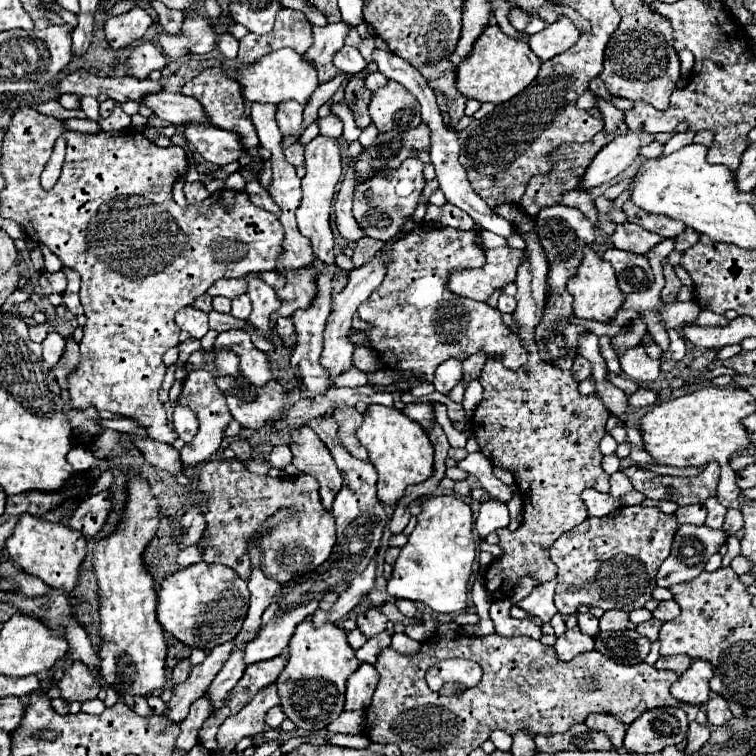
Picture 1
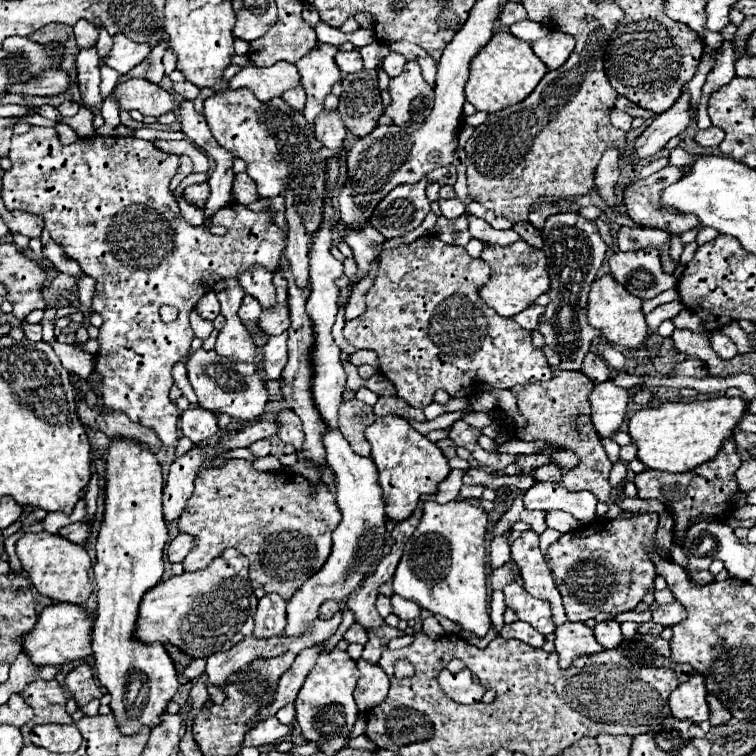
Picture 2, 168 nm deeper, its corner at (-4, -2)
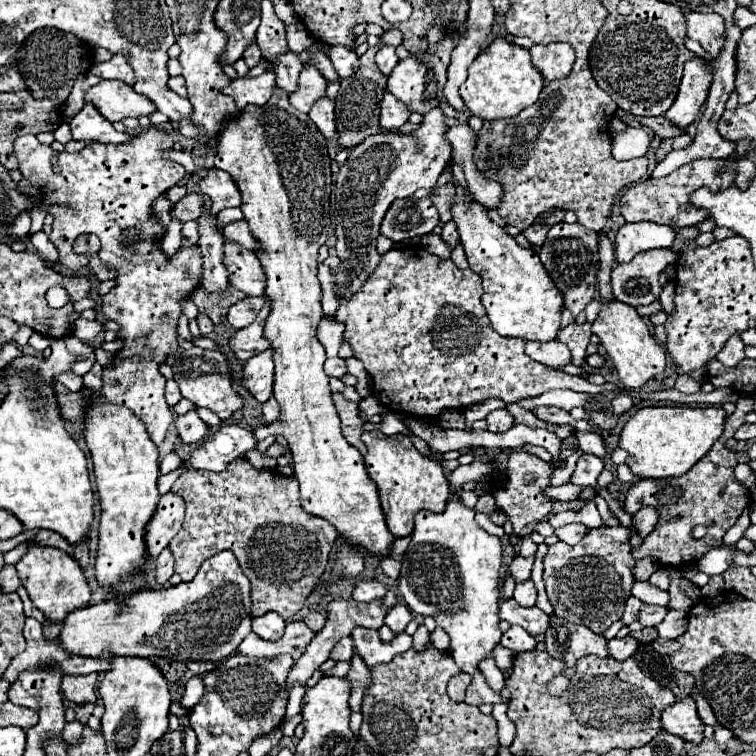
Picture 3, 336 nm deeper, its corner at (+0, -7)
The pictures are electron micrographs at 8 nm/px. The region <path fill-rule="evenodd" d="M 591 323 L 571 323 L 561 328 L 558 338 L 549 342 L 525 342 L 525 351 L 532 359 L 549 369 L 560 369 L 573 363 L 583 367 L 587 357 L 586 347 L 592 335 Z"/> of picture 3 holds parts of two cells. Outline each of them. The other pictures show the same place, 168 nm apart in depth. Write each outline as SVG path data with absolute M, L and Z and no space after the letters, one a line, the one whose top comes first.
M585 322L584 324L571 323L566 328L561 328L558 332L557 341L561 341L564 345L568 346L572 356L572 363L577 367L583 367L587 357L586 347L590 343L592 335L591 323Z
M561 341L525 342L525 351L532 359L549 369L560 369L572 363L570 349Z

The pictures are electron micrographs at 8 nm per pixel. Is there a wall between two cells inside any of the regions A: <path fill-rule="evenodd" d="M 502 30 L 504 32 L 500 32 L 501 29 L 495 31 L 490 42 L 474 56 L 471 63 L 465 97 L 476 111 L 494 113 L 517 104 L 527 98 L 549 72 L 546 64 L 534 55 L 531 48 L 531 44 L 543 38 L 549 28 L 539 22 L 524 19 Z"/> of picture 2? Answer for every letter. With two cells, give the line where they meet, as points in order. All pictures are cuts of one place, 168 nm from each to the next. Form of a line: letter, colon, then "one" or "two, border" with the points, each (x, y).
A: two, border (507, 28), (513, 35), (530, 44)

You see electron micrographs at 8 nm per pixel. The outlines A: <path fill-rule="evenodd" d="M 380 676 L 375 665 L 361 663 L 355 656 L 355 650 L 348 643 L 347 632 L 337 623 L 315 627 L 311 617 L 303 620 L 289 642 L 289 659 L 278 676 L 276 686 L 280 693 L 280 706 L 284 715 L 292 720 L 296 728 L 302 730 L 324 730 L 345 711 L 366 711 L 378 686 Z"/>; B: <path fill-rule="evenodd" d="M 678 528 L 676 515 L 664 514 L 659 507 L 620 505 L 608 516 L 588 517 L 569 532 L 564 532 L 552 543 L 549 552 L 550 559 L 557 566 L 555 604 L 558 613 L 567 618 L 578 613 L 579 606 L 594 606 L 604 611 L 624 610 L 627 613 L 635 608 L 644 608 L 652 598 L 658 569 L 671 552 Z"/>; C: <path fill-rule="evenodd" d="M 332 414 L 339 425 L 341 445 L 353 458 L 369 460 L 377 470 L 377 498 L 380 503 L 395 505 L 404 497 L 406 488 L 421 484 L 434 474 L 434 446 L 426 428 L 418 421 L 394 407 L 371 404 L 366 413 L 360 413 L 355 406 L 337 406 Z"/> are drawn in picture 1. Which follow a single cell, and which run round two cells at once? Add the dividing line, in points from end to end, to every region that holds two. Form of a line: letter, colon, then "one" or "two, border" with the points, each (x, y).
A: two, border (361, 663), (347, 678), (343, 706), (345, 710)
B: one
C: two, border (363, 413), (361, 423), (356, 428), (356, 437), (365, 448), (369, 459)

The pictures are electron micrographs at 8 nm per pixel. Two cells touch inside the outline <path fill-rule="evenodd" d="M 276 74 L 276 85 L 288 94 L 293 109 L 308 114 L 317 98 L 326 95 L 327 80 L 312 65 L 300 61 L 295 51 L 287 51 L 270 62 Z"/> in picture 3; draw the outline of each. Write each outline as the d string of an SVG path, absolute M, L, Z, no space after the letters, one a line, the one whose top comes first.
M287 51L275 57L270 62L276 74L276 85L284 92L293 93L298 87L299 75L305 64L300 61L300 55L295 51Z
M305 65L298 79L298 87L288 94L288 100L293 109L308 114L317 98L326 95L327 80L320 71L312 65Z

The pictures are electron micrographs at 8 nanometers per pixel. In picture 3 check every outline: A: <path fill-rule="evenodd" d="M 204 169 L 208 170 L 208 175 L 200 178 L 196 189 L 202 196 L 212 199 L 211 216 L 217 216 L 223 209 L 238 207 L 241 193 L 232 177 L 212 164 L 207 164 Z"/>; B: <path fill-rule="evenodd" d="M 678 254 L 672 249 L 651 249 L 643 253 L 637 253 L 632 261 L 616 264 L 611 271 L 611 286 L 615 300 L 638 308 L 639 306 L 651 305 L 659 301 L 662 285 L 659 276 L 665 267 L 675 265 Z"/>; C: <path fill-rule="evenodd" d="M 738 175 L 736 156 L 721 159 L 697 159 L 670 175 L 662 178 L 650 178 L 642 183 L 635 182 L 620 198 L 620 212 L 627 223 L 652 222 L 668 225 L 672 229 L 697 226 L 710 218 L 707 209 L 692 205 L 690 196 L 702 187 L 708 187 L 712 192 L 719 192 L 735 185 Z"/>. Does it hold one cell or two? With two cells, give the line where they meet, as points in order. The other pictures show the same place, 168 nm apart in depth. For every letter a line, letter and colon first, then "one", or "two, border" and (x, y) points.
A: one
B: one
C: one

